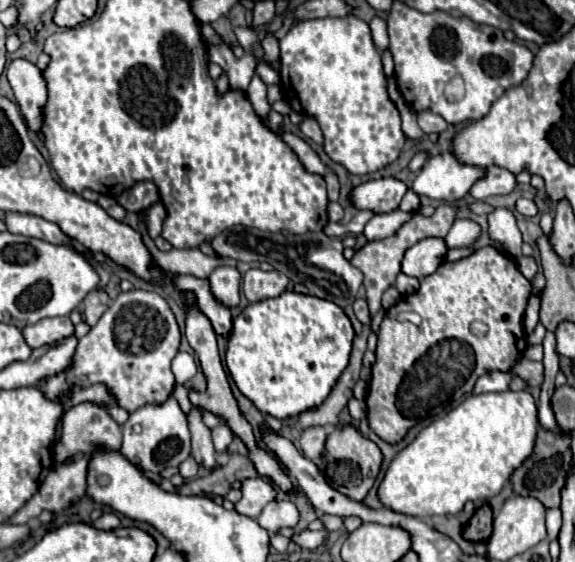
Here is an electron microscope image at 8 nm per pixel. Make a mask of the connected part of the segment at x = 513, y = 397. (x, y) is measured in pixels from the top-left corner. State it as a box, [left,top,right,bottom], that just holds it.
[380,390,538,518]

